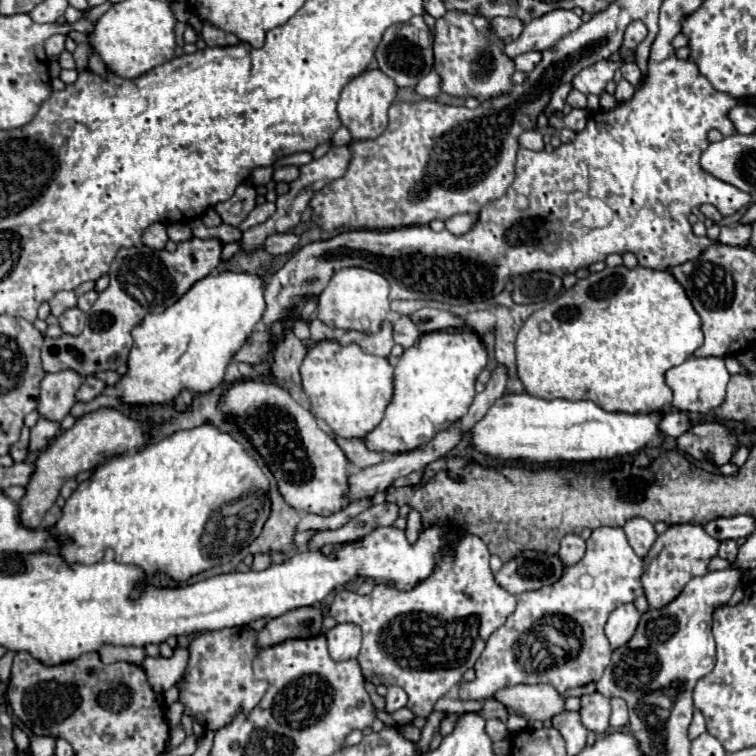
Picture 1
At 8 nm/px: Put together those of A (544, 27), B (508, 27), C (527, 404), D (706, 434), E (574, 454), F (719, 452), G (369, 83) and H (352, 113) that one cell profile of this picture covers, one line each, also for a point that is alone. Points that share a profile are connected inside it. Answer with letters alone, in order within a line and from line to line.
A
B
C E
D F
G H

